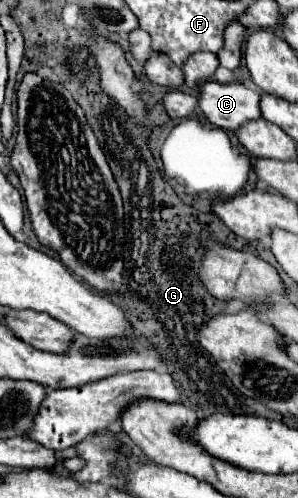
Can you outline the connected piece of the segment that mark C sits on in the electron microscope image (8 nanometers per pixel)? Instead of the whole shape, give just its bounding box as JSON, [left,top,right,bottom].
[199,82,261,130]

